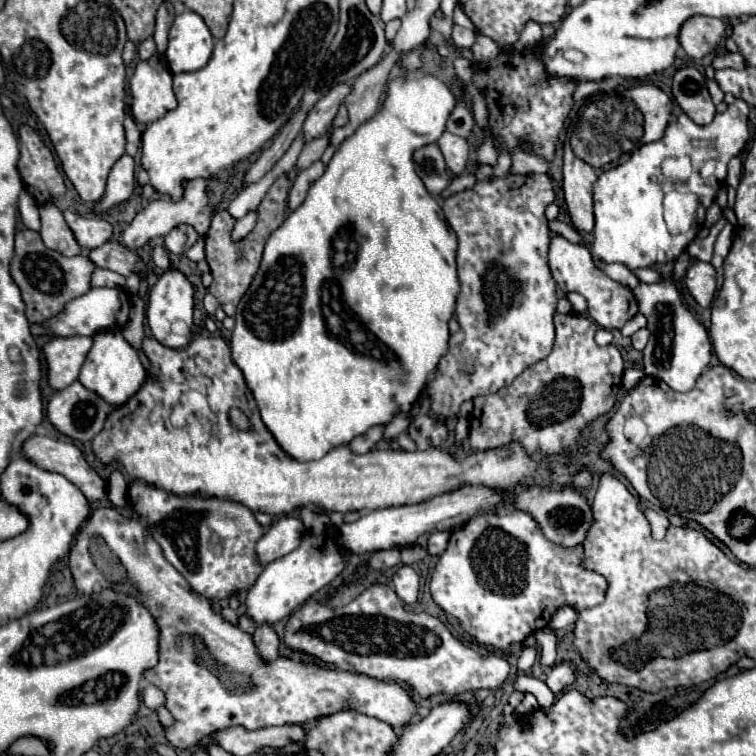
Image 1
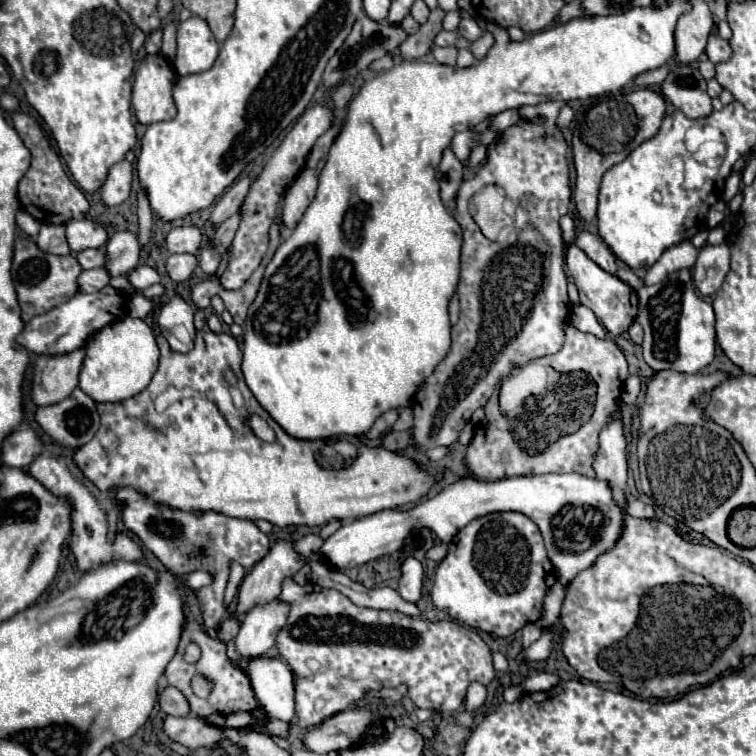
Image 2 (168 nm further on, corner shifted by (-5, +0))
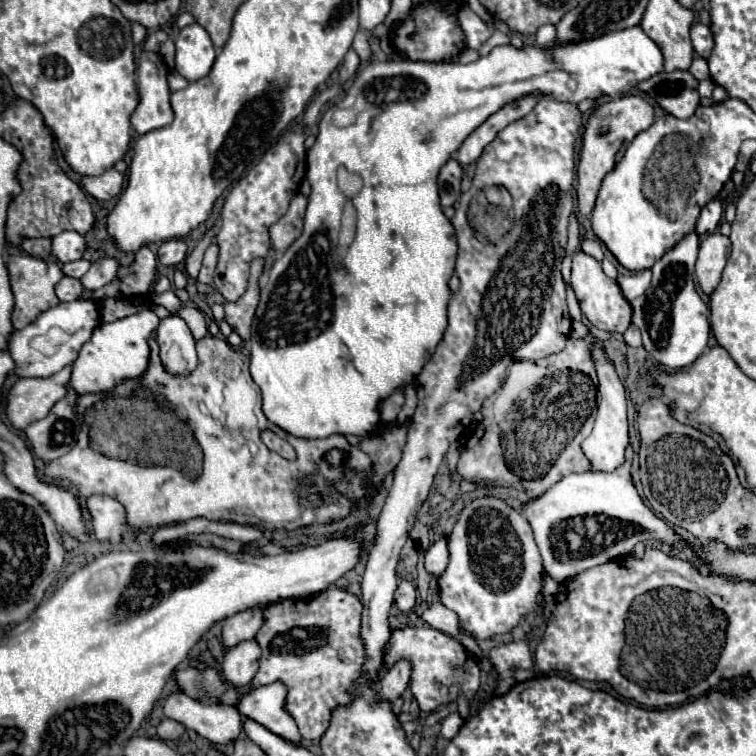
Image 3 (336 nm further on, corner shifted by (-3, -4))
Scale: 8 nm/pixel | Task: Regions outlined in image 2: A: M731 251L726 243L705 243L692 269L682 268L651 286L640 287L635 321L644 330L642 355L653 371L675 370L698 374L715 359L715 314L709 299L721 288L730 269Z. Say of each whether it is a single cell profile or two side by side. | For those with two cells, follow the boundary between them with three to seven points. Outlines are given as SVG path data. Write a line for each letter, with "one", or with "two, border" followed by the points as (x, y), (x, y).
A: two, border (691, 269), (693, 286), (701, 296), (708, 299)

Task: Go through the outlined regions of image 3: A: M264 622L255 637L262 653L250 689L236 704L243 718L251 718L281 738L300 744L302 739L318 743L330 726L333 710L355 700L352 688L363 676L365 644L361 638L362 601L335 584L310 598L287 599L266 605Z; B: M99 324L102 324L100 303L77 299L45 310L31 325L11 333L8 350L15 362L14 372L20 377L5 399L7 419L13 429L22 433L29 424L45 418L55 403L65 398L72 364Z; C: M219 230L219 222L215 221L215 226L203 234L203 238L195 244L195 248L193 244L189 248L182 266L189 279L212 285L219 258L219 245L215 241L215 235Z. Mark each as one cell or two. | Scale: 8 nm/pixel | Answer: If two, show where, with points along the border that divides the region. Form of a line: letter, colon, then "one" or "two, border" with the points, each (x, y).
A: two, border (250, 688), (280, 680), (286, 687), (286, 711), (296, 723), (299, 735), (302, 738)
B: two, border (71, 365), (65, 365), (45, 377), (20, 377)
C: two, border (214, 241), (204, 251), (195, 279)

